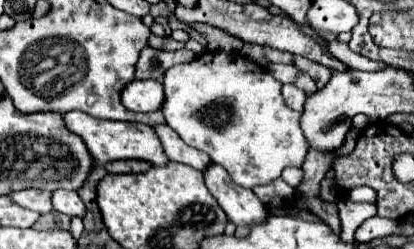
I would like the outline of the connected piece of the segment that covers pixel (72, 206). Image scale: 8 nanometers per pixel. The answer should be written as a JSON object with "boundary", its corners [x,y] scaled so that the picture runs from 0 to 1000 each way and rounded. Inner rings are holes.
{"boundary":[[[128,763],[123,771],[123,811],[128,811],[128,843],[152,851],[162,867],[191,867],[191,876],[200,876],[200,859],[205,859],[205,819],[196,811],[186,771]]]}

